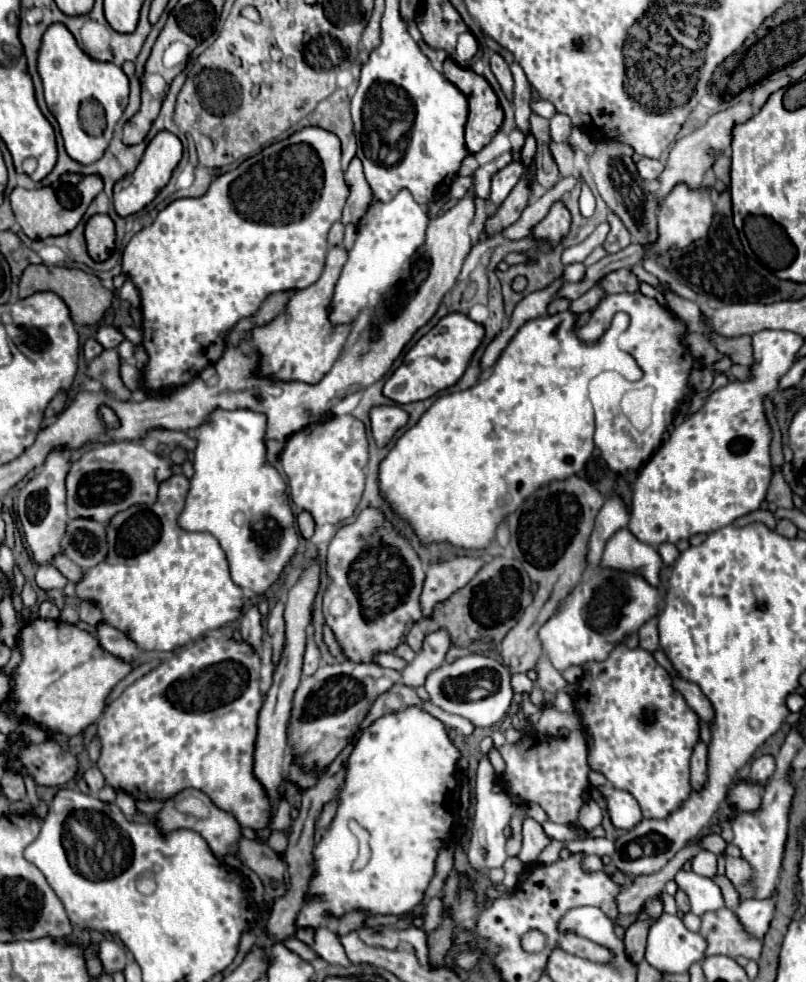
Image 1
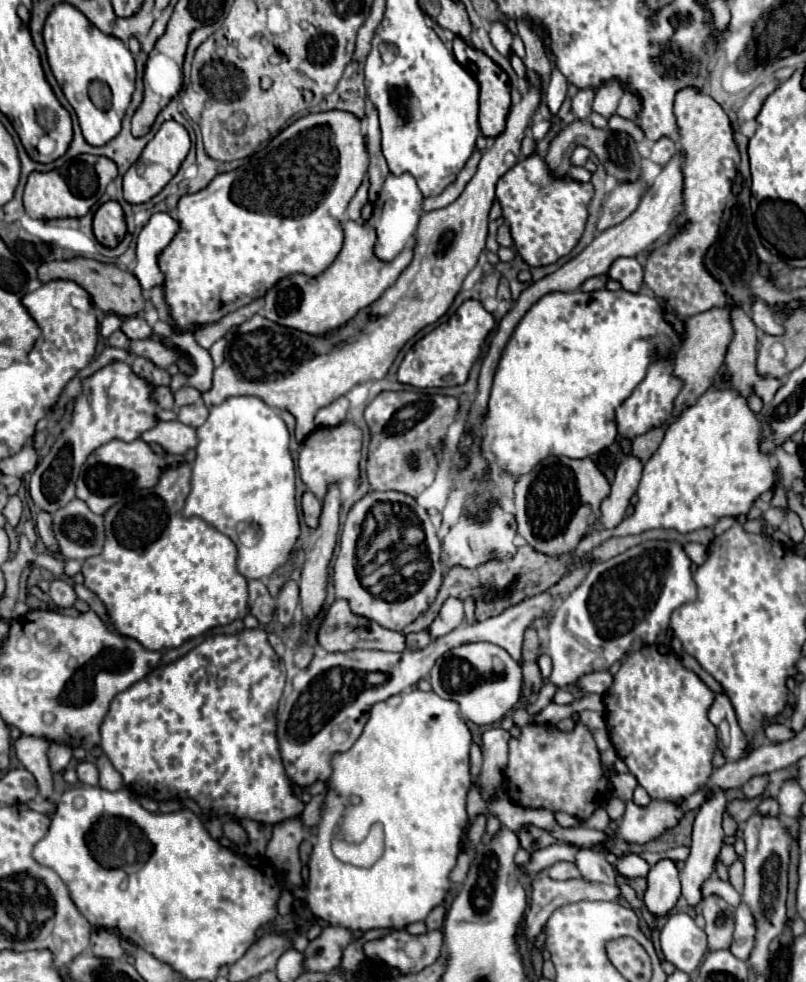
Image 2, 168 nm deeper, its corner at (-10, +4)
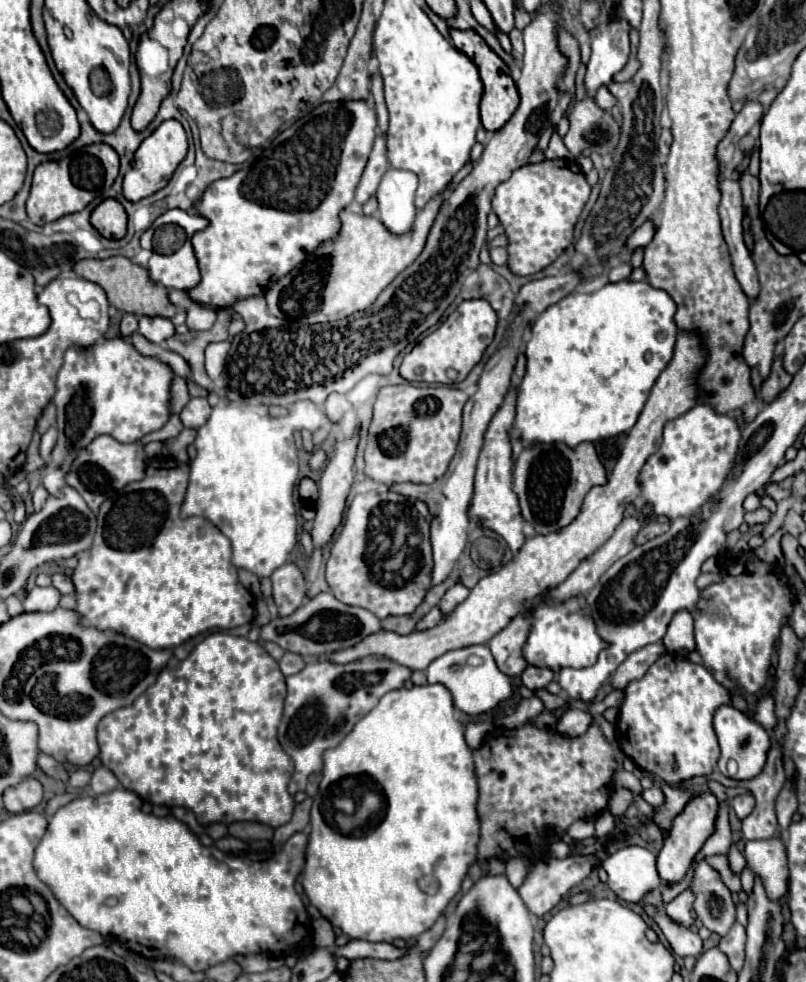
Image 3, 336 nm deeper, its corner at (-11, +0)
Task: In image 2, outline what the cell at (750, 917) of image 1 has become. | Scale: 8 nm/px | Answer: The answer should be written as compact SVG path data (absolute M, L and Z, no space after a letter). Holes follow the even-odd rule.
M742 901L736 907L736 931L734 931L734 943L730 951L738 959L748 959L754 949L754 919L750 913L750 907Z

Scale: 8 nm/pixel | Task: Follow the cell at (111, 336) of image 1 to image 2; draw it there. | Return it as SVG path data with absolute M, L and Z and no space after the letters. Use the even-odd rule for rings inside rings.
M128 317L128 319L124 319L124 323L122 323L120 329L122 329L122 333L126 333L128 339L148 339L152 335L152 329L140 317Z

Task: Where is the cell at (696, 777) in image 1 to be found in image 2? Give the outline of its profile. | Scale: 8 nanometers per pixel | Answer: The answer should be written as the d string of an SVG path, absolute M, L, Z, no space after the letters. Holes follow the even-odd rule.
M714 793L714 797L710 797L710 801L706 801L706 805L702 805L702 809L696 811L690 855L688 855L686 865L680 873L680 877L682 877L682 897L686 899L688 905L698 905L700 903L700 885L714 871L716 857L718 857L718 853L722 849L722 843L724 843L724 831L722 831L724 809L726 809L726 795L724 793Z

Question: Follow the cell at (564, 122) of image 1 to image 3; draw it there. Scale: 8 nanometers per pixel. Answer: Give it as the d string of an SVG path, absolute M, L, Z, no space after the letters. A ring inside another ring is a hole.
M611 17L607 23L591 31L591 59L585 73L585 87L589 95L595 93L601 85L611 83L613 75L619 73L629 61L631 29L633 27L627 21Z

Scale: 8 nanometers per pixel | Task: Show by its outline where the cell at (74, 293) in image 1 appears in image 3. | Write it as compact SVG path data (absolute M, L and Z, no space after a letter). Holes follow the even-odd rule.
M115 255L109 259L83 259L83 261L75 263L75 273L81 275L83 279L89 279L89 281L101 285L109 297L109 303L125 313L149 315L149 317L161 315L161 317L169 317L169 319L177 313L177 307L167 297L167 289L161 285L155 285L155 281L151 281L147 269L141 265L135 265L127 257Z

